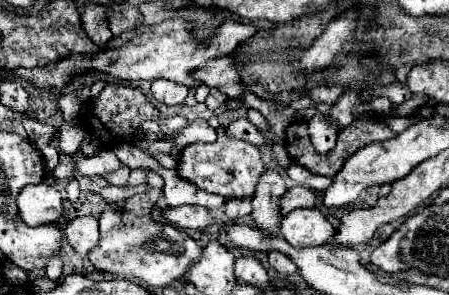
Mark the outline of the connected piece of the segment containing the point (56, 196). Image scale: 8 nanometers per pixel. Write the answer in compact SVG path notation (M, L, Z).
M45 182L29 184L17 194L17 210L27 226L51 224L63 214L63 198L57 188Z

